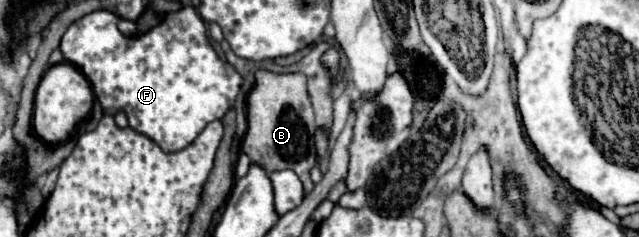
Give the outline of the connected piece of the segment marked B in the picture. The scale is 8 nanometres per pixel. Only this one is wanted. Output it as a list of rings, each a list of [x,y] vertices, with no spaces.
[[[258,70],[256,88],[248,94],[248,130],[242,142],[242,152],[248,154],[250,160],[262,166],[266,172],[284,170],[284,168],[294,170],[304,182],[304,192],[308,194],[314,188],[310,180],[310,170],[318,164],[314,132],[316,132],[316,122],[314,122],[314,110],[306,92],[306,76],[304,74],[272,74],[268,70]]]

